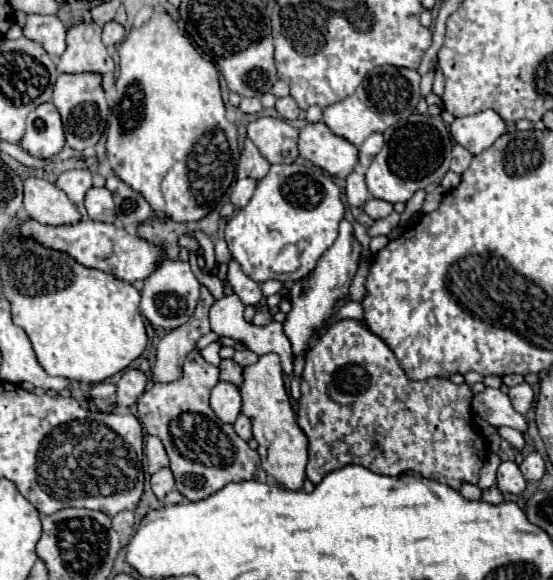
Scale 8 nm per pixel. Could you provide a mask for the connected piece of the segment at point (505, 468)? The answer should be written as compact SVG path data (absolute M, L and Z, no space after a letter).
M501 462L499 470L497 470L497 488L503 492L503 494L519 494L523 492L527 486L527 480L523 478L521 470L517 468L515 462Z

